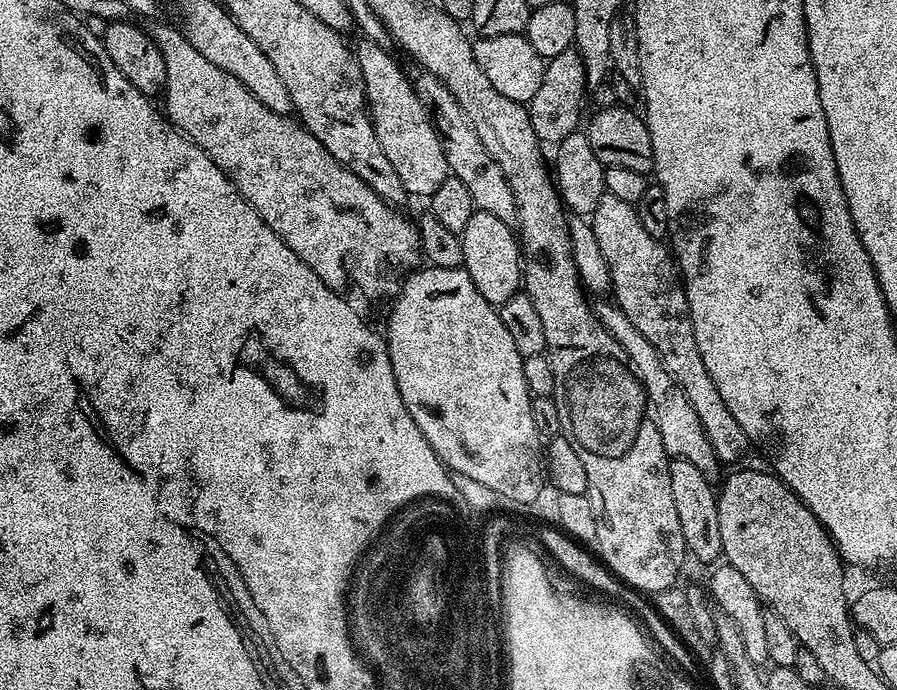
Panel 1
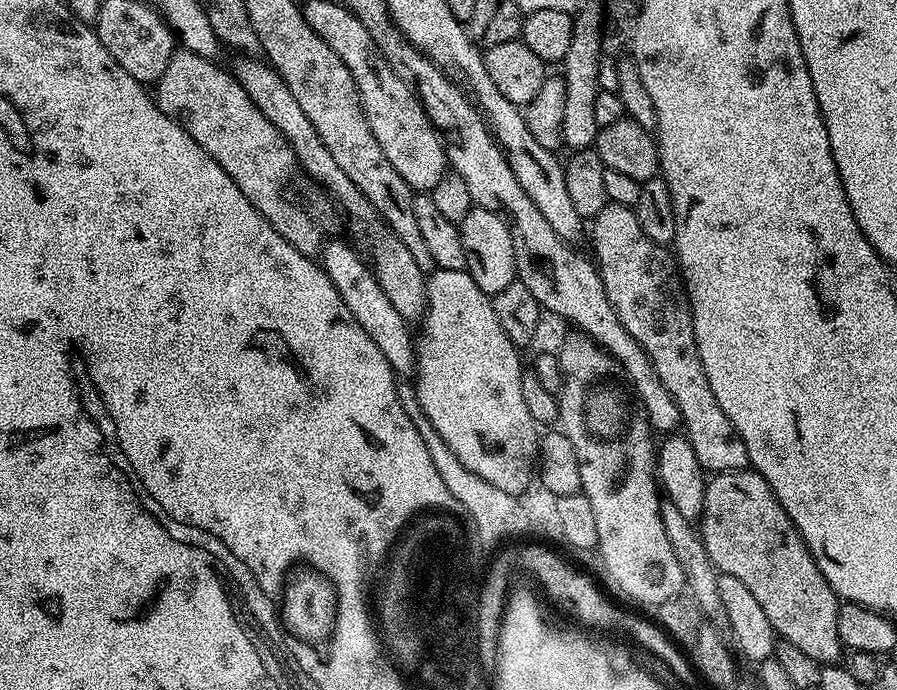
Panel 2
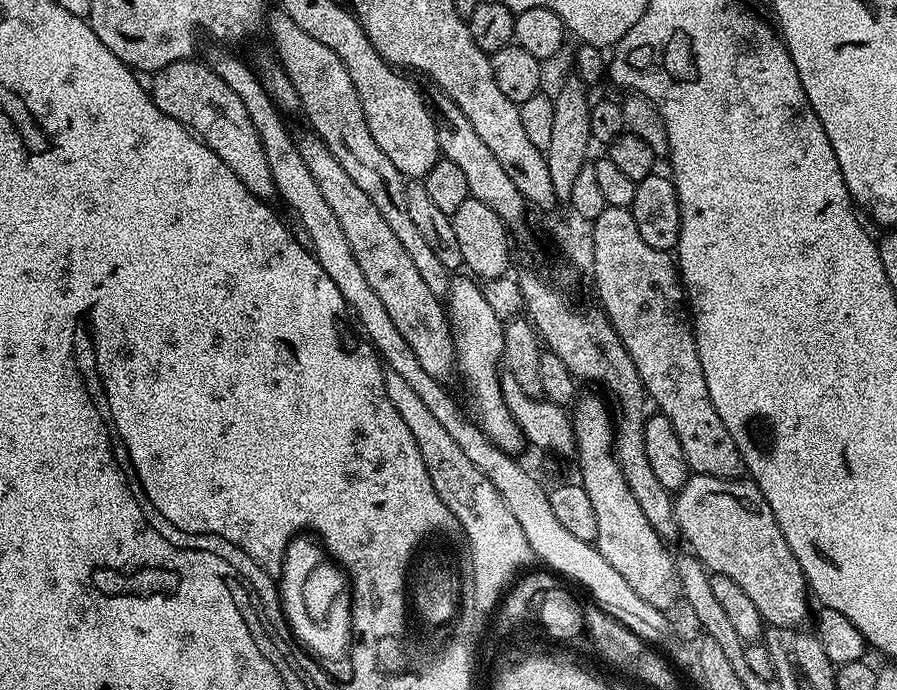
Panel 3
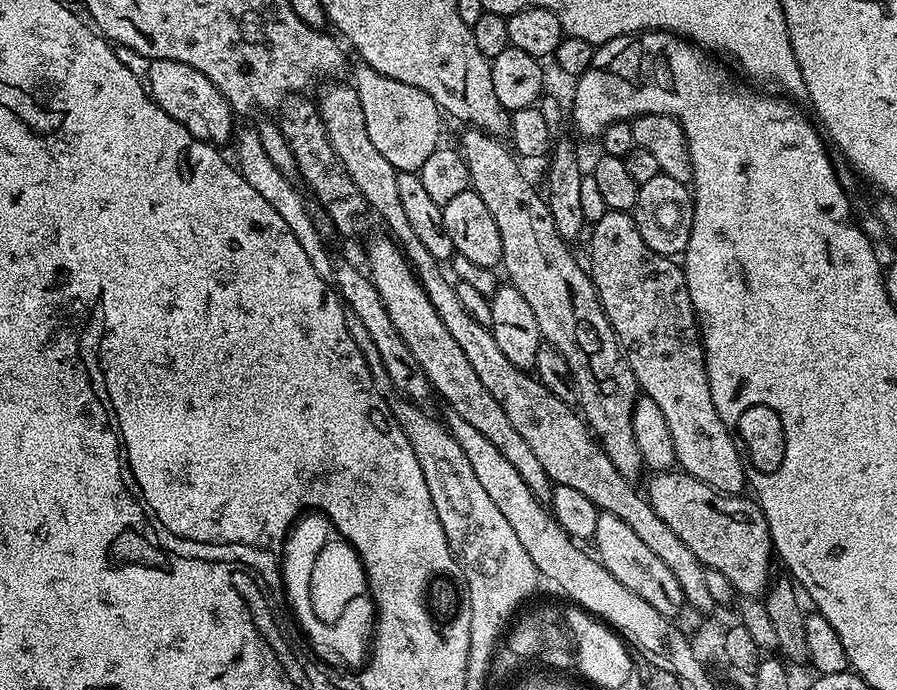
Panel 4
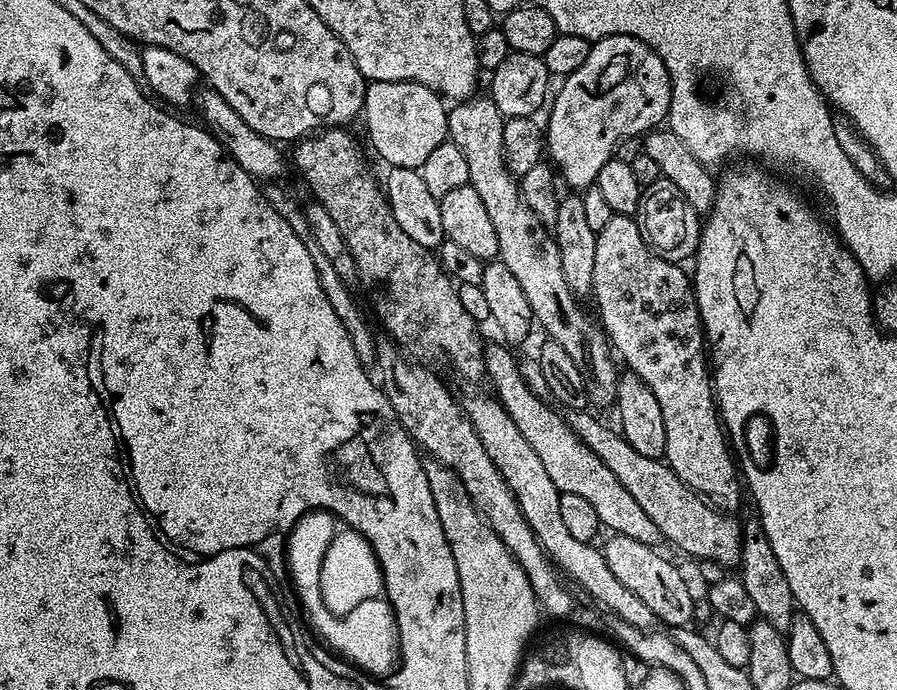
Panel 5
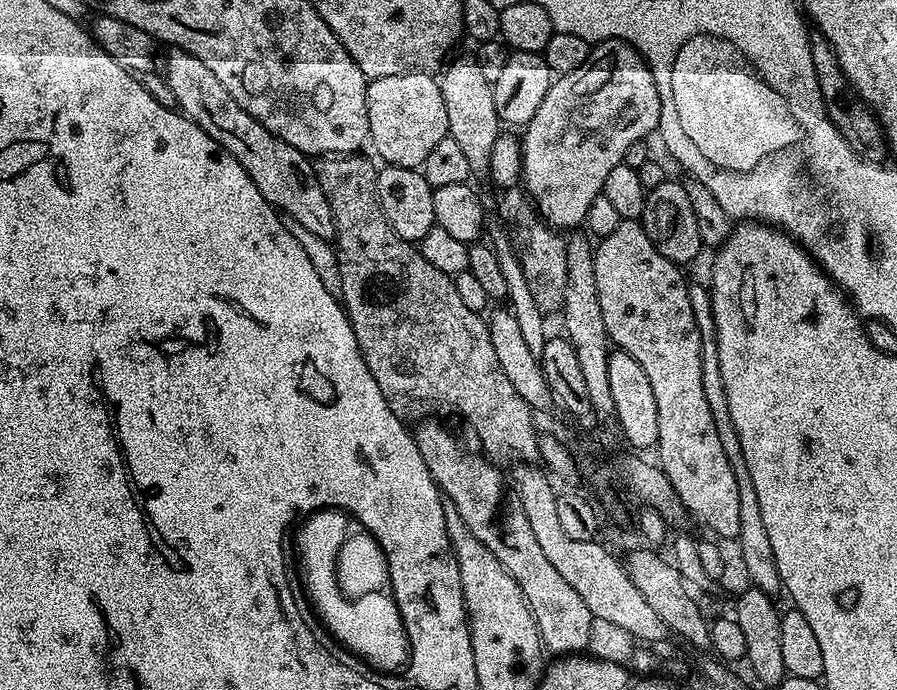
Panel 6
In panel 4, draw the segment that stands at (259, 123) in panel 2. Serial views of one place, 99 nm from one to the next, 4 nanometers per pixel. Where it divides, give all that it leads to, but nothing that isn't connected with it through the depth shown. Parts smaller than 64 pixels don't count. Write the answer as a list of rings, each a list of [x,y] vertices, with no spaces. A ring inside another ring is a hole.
[[[173,60],[151,61],[146,88],[156,105],[166,110],[166,114],[178,121],[194,139],[204,140],[213,146],[224,146],[227,140],[229,143],[233,139],[234,113],[230,102],[221,94],[218,86],[214,86],[206,74],[198,74],[194,66]]]

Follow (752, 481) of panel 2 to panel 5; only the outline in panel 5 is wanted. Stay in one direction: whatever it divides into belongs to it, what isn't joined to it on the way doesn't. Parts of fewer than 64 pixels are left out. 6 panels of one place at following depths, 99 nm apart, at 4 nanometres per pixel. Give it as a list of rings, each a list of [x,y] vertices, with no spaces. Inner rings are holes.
[[[570,408],[567,409],[563,413],[563,418],[570,426],[570,430],[574,430],[574,434],[579,440],[582,442],[586,442],[586,446],[590,446],[590,450],[594,450],[594,454],[598,454],[598,458],[602,458],[602,462],[606,462],[606,467],[614,474],[614,478],[618,478],[618,482],[622,482],[622,486],[626,486],[626,490],[633,498],[638,502],[638,506],[642,506],[643,512],[645,512],[648,517],[654,521],[654,526],[658,526],[658,530],[660,531],[661,537],[665,541],[669,540],[670,543],[673,544],[676,548],[681,548],[682,551],[685,552],[688,556],[696,556],[695,559],[697,561],[709,560],[710,562],[718,562],[719,564],[723,564],[725,566],[736,566],[739,565],[742,559],[742,524],[738,519],[735,520],[735,515],[729,514],[727,511],[714,508],[711,504],[708,503],[707,500],[704,499],[703,496],[700,495],[699,492],[696,492],[690,486],[686,486],[686,482],[682,482],[682,478],[678,478],[678,474],[674,474],[674,470],[665,462],[663,459],[655,460],[654,458],[646,458],[642,454],[638,454],[638,450],[634,450],[630,446],[630,442],[626,442],[626,438],[620,435],[619,431],[615,427],[612,428],[608,424],[603,424],[602,421],[599,420],[596,416],[591,416],[591,411],[582,409],[582,408]]]

